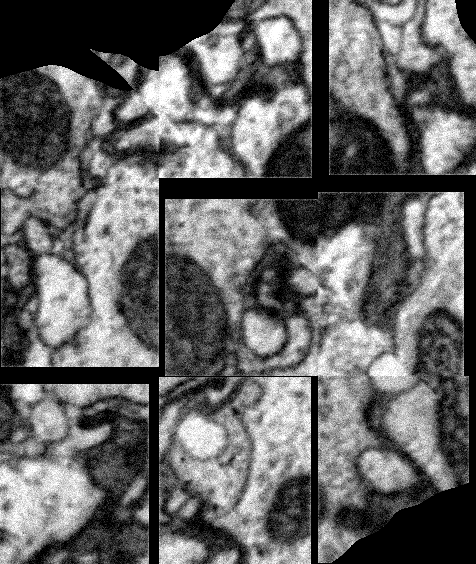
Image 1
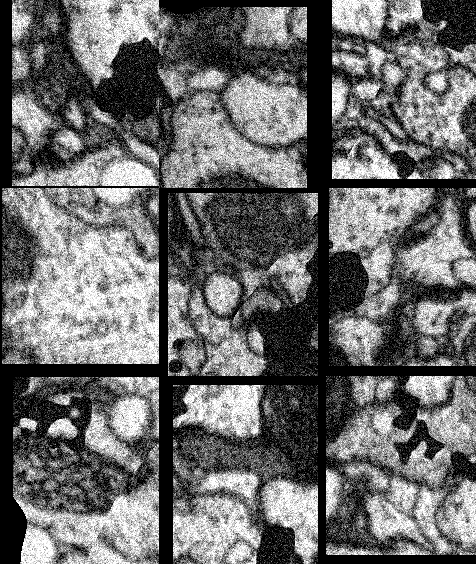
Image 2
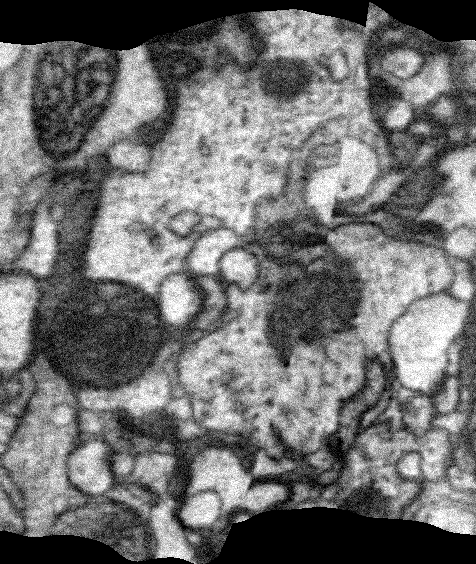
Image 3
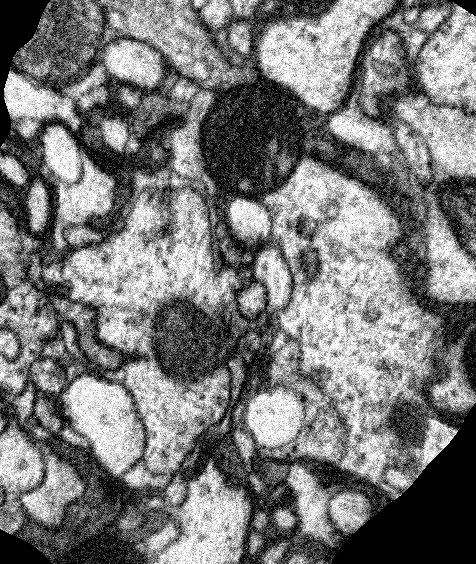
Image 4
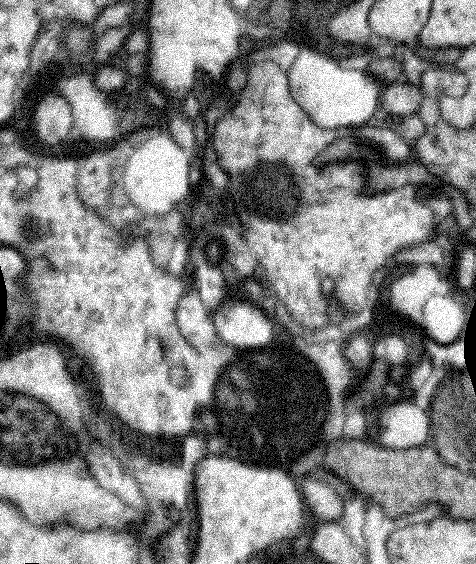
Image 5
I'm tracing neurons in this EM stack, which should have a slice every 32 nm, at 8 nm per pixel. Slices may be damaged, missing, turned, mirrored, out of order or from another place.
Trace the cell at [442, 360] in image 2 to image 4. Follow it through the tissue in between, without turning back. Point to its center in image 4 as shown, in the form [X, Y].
[134, 63]

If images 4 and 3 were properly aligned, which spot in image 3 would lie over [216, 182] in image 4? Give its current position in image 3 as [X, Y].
[162, 348]

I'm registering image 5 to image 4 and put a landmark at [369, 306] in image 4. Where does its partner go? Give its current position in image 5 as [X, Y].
[103, 323]

